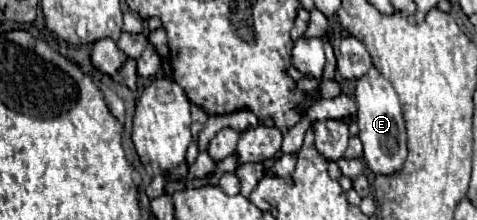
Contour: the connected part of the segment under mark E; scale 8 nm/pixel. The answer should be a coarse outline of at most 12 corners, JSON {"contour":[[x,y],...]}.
{"contour":[[358,79],[356,123],[366,165],[396,175],[408,145],[392,83]]}

